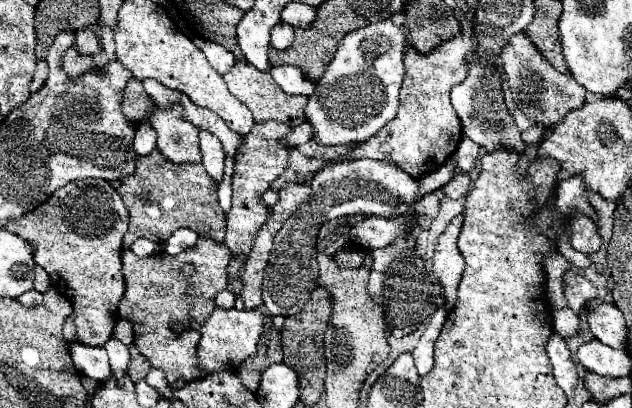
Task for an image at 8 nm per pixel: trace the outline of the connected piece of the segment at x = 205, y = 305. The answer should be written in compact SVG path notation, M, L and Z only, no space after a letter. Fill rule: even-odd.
M198 236L196 246L180 252L176 256L165 252L154 253L138 258L130 248L122 252L122 272L124 272L124 296L118 306L118 314L128 318L134 326L134 344L146 356L146 360L164 370L168 382L184 378L186 382L200 378L202 372L196 372L196 344L200 332L188 326L190 320L204 324L204 320L214 310L214 298L220 290L226 288L226 266L232 258L232 252L226 244L220 244L208 236ZM184 264L194 264L194 274L184 276L180 270ZM186 288L194 288L194 296L186 298ZM174 320L180 322L180 334L170 326Z

